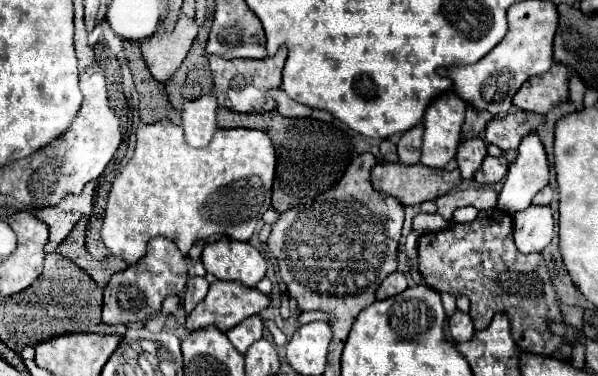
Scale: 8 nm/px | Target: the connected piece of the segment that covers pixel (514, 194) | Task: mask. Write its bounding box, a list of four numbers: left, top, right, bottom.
[498,133,552,215]

